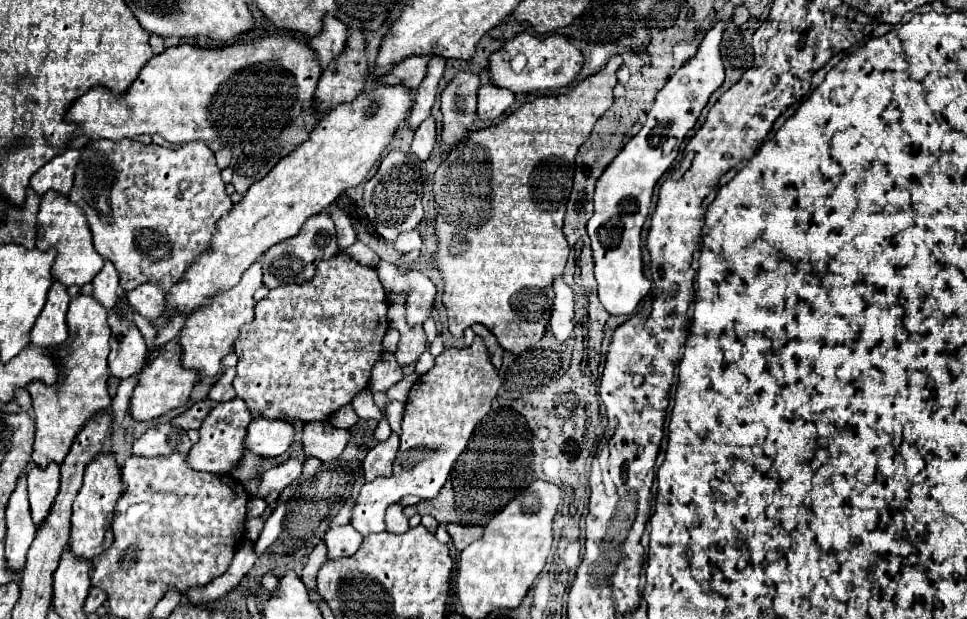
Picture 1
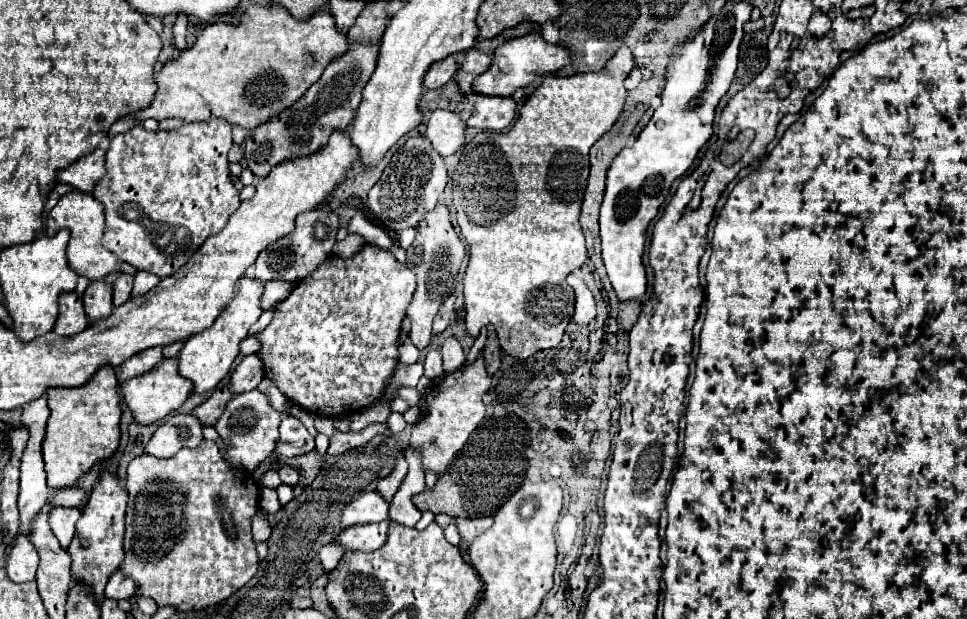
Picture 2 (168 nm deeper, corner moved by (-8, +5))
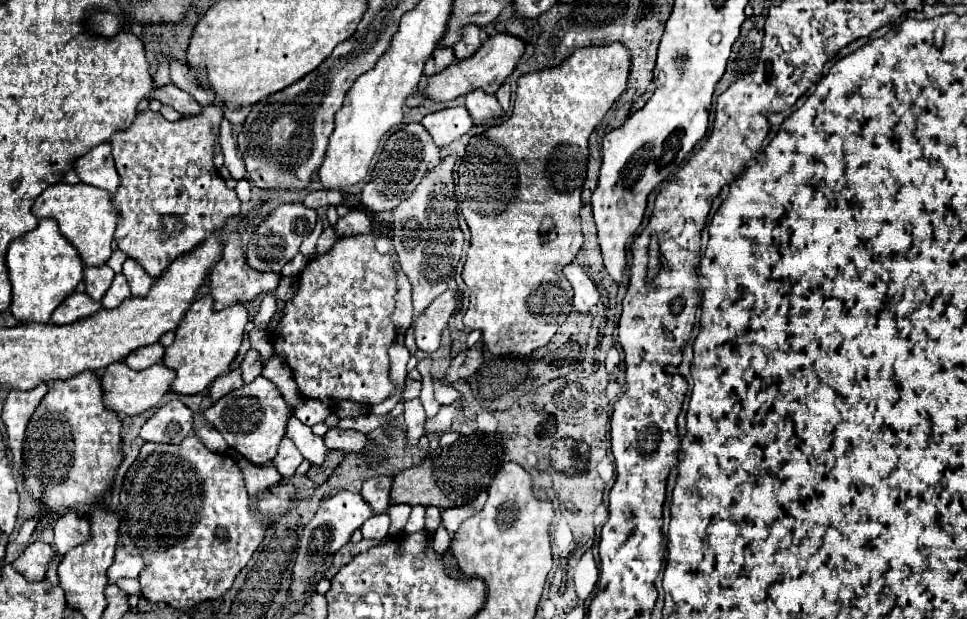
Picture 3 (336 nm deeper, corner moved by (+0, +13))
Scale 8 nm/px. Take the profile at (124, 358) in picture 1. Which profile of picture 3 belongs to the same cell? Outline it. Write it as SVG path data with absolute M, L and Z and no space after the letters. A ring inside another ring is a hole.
M160 343L156 345L146 345L144 349L136 349L136 353L130 353L124 363L134 369L134 371L142 371L142 369L148 369L156 363L160 363L164 357L164 347Z

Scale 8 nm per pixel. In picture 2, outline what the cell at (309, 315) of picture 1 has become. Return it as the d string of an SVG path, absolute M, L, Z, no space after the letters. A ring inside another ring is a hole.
M364 245L352 257L332 255L306 279L298 281L288 299L274 309L272 323L256 335L262 343L258 357L276 387L300 407L326 417L344 417L382 397L398 365L400 323L416 291L414 273L396 257L376 245Z

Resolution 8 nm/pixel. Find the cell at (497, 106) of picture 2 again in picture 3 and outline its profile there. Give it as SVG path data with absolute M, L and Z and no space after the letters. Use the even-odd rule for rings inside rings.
M470 91L466 95L466 109L474 121L482 119L498 119L502 115L502 107L494 95L484 91Z

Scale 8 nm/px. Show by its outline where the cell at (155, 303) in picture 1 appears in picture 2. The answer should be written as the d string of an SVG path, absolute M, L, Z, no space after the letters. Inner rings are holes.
M138 271L136 277L134 277L134 289L132 289L132 295L144 295L148 293L152 287L156 287L160 283L160 277L148 273L148 271Z

